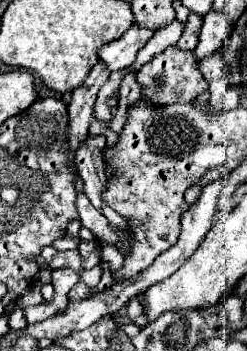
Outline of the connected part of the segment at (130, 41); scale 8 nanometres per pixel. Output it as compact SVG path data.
M133 23L133 27L119 37L117 41L103 45L99 49L99 59L105 61L105 65L109 67L109 71L117 71L123 69L127 65L131 65L137 57L137 51L153 37L155 33L151 33L151 29L139 29L139 23Z

